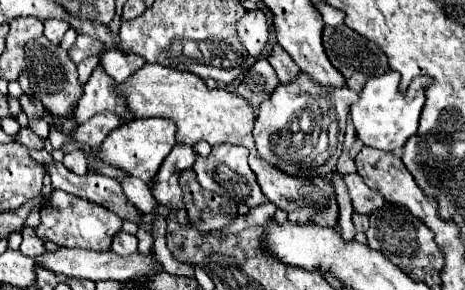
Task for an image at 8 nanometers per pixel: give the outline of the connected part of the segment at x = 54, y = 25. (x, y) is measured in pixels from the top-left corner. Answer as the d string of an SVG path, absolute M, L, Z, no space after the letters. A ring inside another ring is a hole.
M44 20L44 36L54 42L54 44L60 44L62 36L68 32L70 24L68 22L62 22L62 20Z

